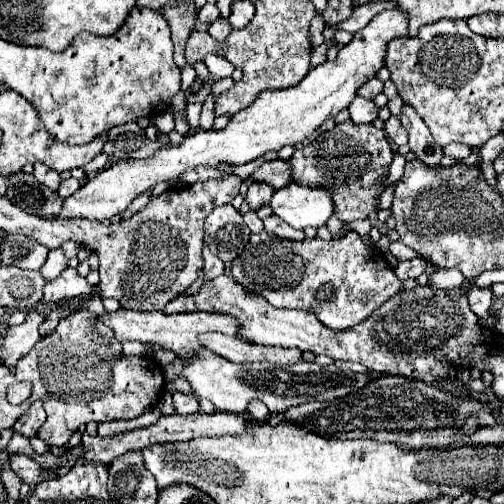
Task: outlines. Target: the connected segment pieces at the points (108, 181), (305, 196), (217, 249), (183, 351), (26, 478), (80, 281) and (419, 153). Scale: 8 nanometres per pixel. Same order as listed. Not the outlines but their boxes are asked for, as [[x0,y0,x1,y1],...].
[[56,9,408,221],[270,183,334,229],[204,205,250,261],[98,311,238,357],[10,453,44,487],[42,267,96,303],[400,105,444,167]]

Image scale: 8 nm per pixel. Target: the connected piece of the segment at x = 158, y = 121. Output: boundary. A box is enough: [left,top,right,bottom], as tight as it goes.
[154,111,174,135]

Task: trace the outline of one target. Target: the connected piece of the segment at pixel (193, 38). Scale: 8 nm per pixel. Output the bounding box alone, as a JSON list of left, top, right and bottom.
[186,29,216,66]

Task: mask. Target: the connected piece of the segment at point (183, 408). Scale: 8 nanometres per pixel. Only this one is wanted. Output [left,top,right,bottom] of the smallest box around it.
[174,391,200,415]

